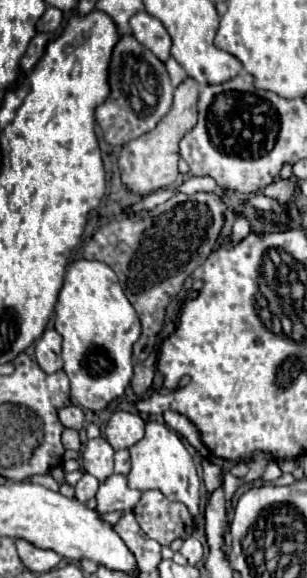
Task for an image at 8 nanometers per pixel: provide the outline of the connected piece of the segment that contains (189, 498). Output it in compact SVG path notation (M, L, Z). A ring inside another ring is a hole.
M147 422L145 424L145 436L129 448L131 452L131 472L127 476L129 486L137 488L137 490L151 490L157 488L161 490L169 500L177 500L181 504L185 504L191 512L193 518L199 516L199 476L197 476L197 468L195 462L191 458L191 454L187 452L187 448L183 446L181 438L169 430L165 424L161 422Z

